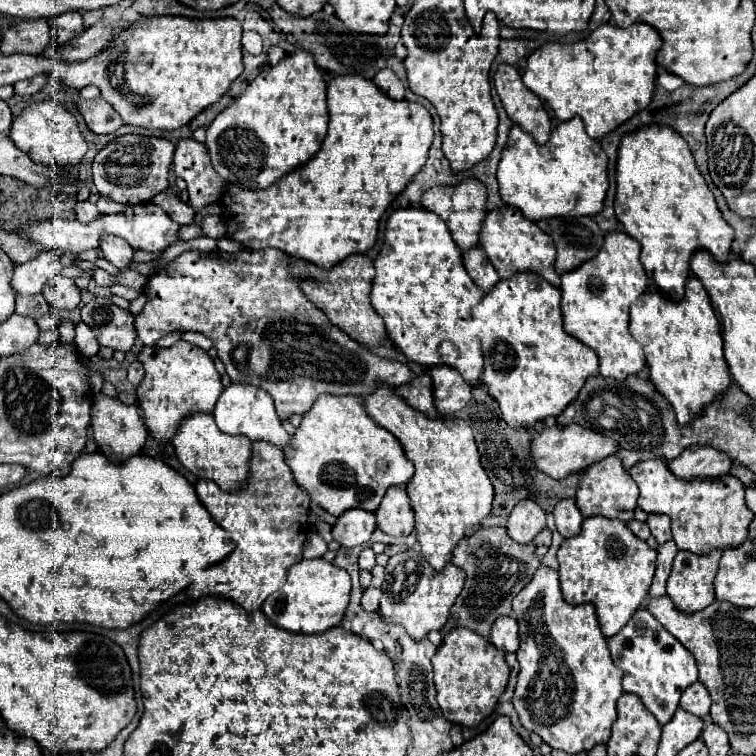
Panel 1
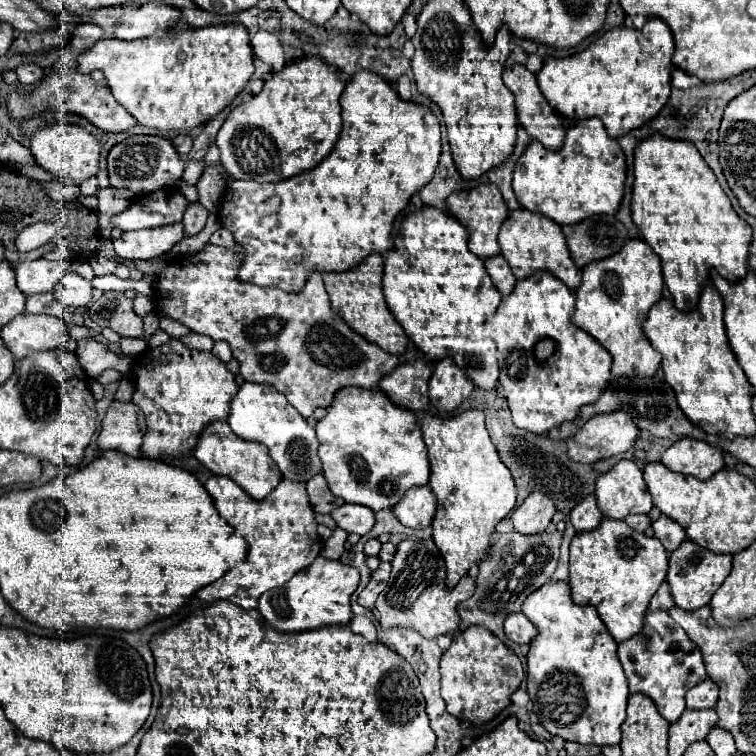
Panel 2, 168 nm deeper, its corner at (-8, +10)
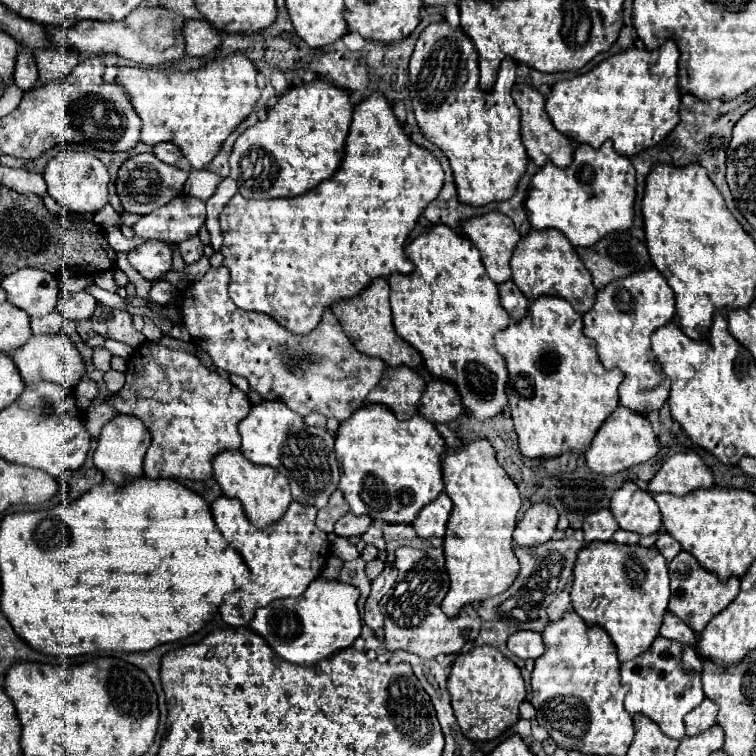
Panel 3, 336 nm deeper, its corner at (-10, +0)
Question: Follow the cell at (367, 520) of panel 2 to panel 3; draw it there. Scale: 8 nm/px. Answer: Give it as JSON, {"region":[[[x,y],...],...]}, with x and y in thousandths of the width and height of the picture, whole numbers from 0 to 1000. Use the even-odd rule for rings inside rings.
{"region":[[[455,680],[444,696],[442,696],[442,704],[447,709],[455,709],[455,712],[463,712],[463,709],[479,709],[492,693],[492,685],[489,683],[468,683],[468,680]]]}

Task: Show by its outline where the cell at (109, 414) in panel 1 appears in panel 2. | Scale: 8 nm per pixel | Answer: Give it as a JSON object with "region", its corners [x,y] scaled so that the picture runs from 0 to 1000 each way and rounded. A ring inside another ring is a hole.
{"region":[[[148,532],[135,553],[135,569],[130,577],[132,595],[159,595],[175,606],[188,603],[188,579],[193,574],[193,556],[188,542],[169,532]]]}

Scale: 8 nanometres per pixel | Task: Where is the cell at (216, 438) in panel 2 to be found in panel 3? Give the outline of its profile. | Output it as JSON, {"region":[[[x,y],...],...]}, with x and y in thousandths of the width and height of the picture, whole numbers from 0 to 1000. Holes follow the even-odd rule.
{"region":[[[317,595],[288,598],[280,606],[280,624],[283,624],[283,635],[291,640],[291,646],[299,656],[320,661],[328,688],[333,693],[339,693],[341,698],[370,688],[370,683],[378,677],[381,667],[386,664],[381,635],[370,624],[365,624],[360,616],[344,616],[344,614],[325,608]]]}

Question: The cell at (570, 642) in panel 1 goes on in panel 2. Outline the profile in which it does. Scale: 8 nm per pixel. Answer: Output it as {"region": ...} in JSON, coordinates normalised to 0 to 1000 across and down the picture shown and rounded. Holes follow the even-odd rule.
{"region":[[[749,770],[720,772],[714,780],[704,783],[690,799],[690,810],[712,831],[712,841],[701,849],[698,862],[698,918],[704,926],[704,942],[712,947],[714,958],[730,971],[743,974],[751,981],[765,984],[820,984],[823,955],[828,952],[831,931],[831,899],[815,868],[815,849],[802,833],[786,802],[762,802],[754,791],[754,778]]]}

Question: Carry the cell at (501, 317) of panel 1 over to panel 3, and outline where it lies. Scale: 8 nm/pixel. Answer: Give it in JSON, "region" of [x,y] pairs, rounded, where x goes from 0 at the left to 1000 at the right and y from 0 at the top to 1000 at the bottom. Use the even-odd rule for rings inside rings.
{"region":[[[712,392],[701,397],[698,415],[690,423],[675,429],[653,444],[653,458],[672,484],[669,521],[688,598],[698,606],[741,603],[751,595],[772,598],[794,561],[817,540],[817,508],[825,497],[815,487],[802,489],[796,484],[788,463],[770,442],[770,418],[762,415],[762,410],[741,392]]]}

